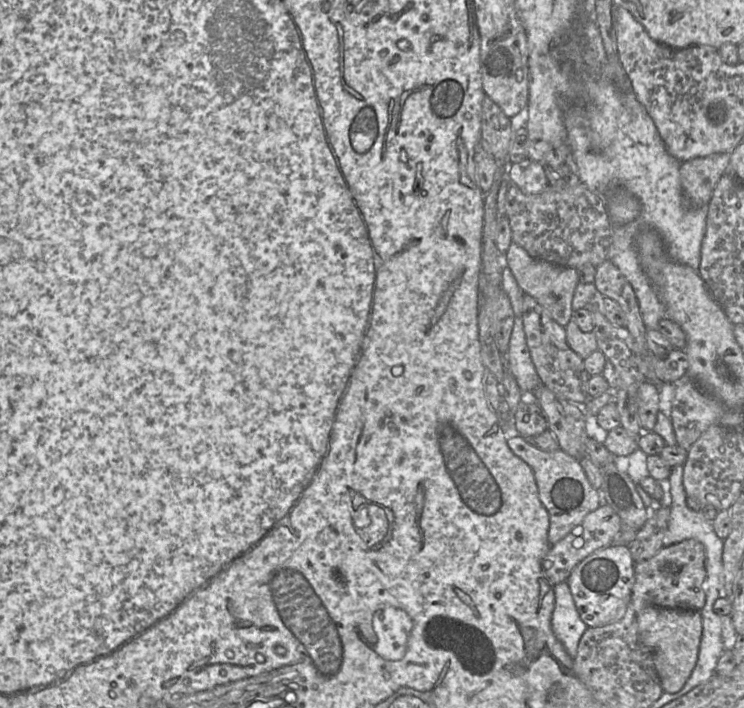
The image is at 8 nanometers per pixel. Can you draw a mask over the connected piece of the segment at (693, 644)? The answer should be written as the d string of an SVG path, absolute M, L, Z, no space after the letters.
M648 606L638 614L637 624L640 641L650 652L663 692L679 692L698 659L703 631L700 611Z

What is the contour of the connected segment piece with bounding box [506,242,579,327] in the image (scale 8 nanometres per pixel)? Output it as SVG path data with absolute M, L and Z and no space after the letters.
M512 242L506 252L506 262L523 293L536 299L551 317L565 327L572 318L572 299L579 283L577 268L559 266L530 256L525 249Z

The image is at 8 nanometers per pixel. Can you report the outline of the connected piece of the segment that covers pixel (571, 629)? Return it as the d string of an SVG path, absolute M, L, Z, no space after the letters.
M567 582L554 585L554 597L552 631L567 653L575 658L579 641L588 627L580 618Z

